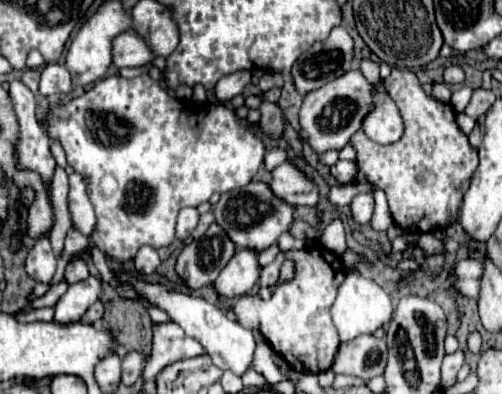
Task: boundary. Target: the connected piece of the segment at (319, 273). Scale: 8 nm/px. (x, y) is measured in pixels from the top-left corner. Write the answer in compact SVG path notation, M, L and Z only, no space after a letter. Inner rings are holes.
M309 245L307 249L299 249L299 251L285 251L279 253L273 263L261 269L259 285L263 287L275 285L271 299L265 301L259 295L241 295L239 301L235 301L233 309L239 317L239 323L261 331L267 343L271 345L271 349L279 353L293 371L321 373L333 365L335 353L339 349L339 335L331 321L329 307L335 299L335 291L339 283L343 281L343 275L345 275L345 267L341 259L321 245ZM285 255L291 255L293 261L297 263L297 275L291 283L277 285L279 267Z

